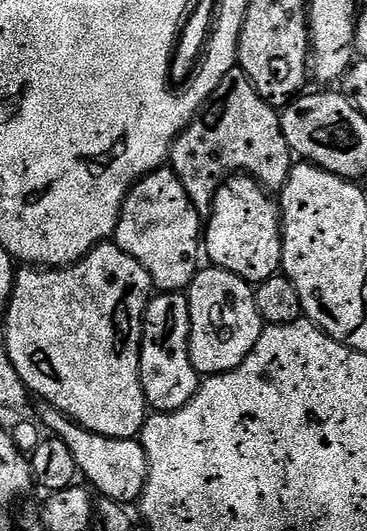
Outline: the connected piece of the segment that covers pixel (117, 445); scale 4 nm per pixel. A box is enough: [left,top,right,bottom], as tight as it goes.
[38,406,148,506]

